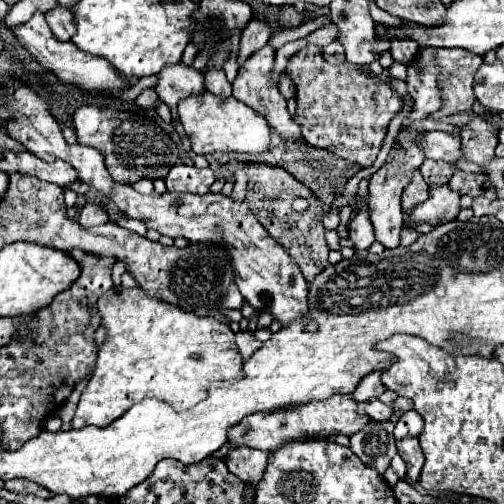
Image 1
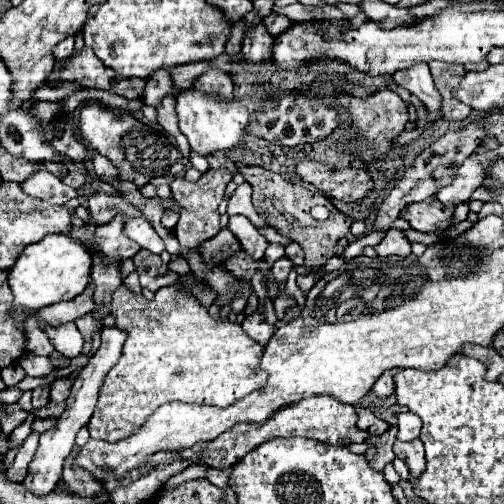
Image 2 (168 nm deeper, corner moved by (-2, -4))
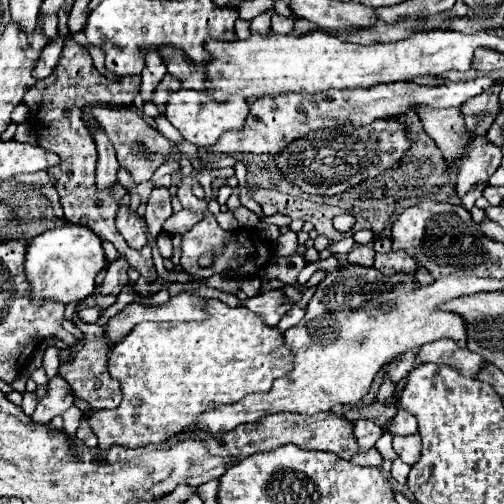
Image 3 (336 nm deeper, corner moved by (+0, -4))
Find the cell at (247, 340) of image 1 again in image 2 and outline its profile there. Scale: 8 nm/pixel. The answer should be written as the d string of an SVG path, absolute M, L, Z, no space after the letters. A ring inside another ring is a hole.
M258 308L254 314L246 316L246 320L242 322L242 328L246 330L246 334L248 334L252 340L256 340L256 342L262 344L262 346L268 344L268 340L272 338L272 334L274 334L274 330L276 330L274 324L270 324L270 322L264 320L260 308Z

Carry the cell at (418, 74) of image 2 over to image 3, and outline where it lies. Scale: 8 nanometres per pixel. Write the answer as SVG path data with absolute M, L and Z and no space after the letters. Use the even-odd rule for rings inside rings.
M418 106L416 114L420 116L424 130L432 140L436 140L438 148L446 156L446 160L460 160L470 144L470 136L462 132L462 114L460 108L432 108Z

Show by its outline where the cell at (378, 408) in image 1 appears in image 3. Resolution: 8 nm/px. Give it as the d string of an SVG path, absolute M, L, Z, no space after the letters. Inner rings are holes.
M358 420L354 422L354 436L358 440L358 446L360 446L360 452L366 452L370 450L376 440L382 436L382 428L376 426L374 422L370 420Z

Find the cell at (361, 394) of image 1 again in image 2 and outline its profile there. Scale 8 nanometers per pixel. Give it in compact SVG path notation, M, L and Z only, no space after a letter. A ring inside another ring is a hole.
M386 370L378 382L372 386L372 394L376 394L378 398L388 398L394 394L394 370Z

